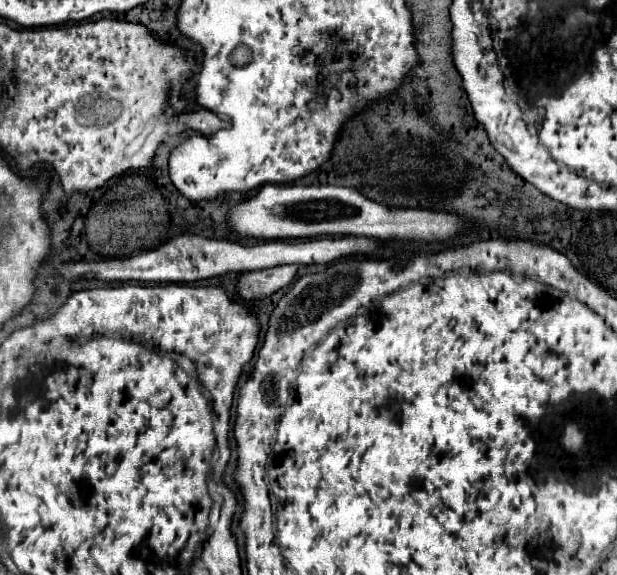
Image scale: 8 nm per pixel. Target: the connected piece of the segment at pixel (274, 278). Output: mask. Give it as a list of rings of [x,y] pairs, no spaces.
[[[285,264],[285,266],[273,266],[267,270],[257,270],[257,272],[245,272],[239,278],[237,292],[243,298],[261,298],[267,294],[277,292],[279,288],[285,288],[299,272],[301,266],[297,264]]]

